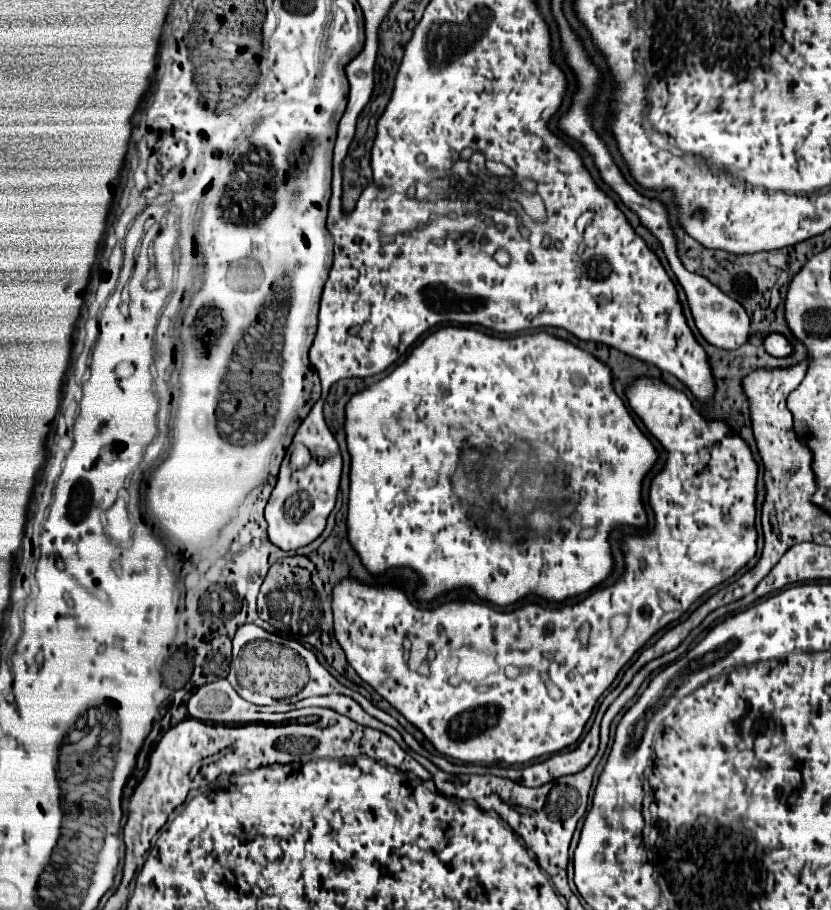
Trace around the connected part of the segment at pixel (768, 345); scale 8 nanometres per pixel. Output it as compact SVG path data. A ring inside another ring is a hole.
M771 332L763 338L763 348L771 356L789 356L793 352L793 346L789 344L789 340L783 334L777 334L777 332Z

